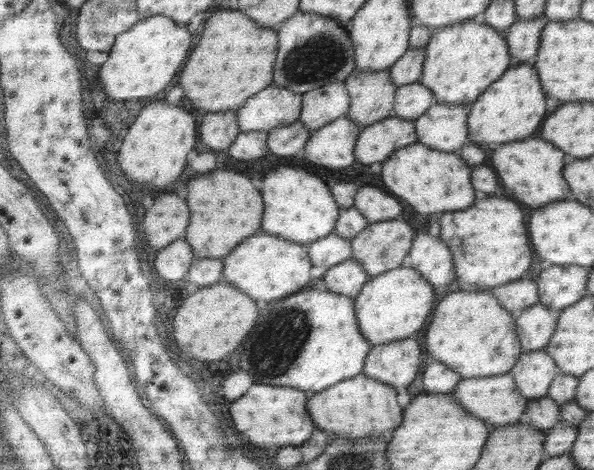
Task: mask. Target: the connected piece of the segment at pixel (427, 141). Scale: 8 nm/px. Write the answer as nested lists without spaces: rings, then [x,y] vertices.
[[[434,103],[415,124],[417,142],[440,152],[454,153],[468,143],[469,106]]]

